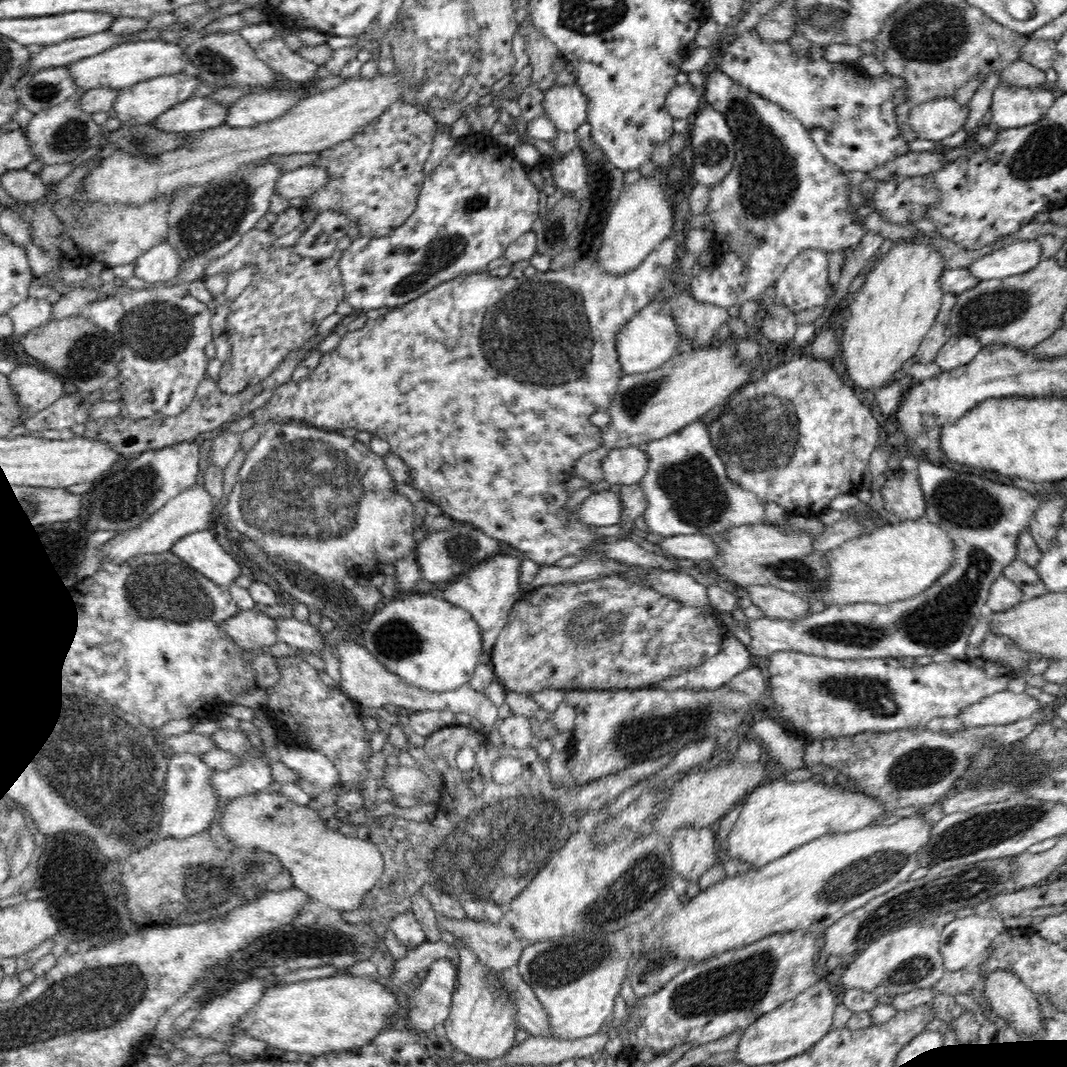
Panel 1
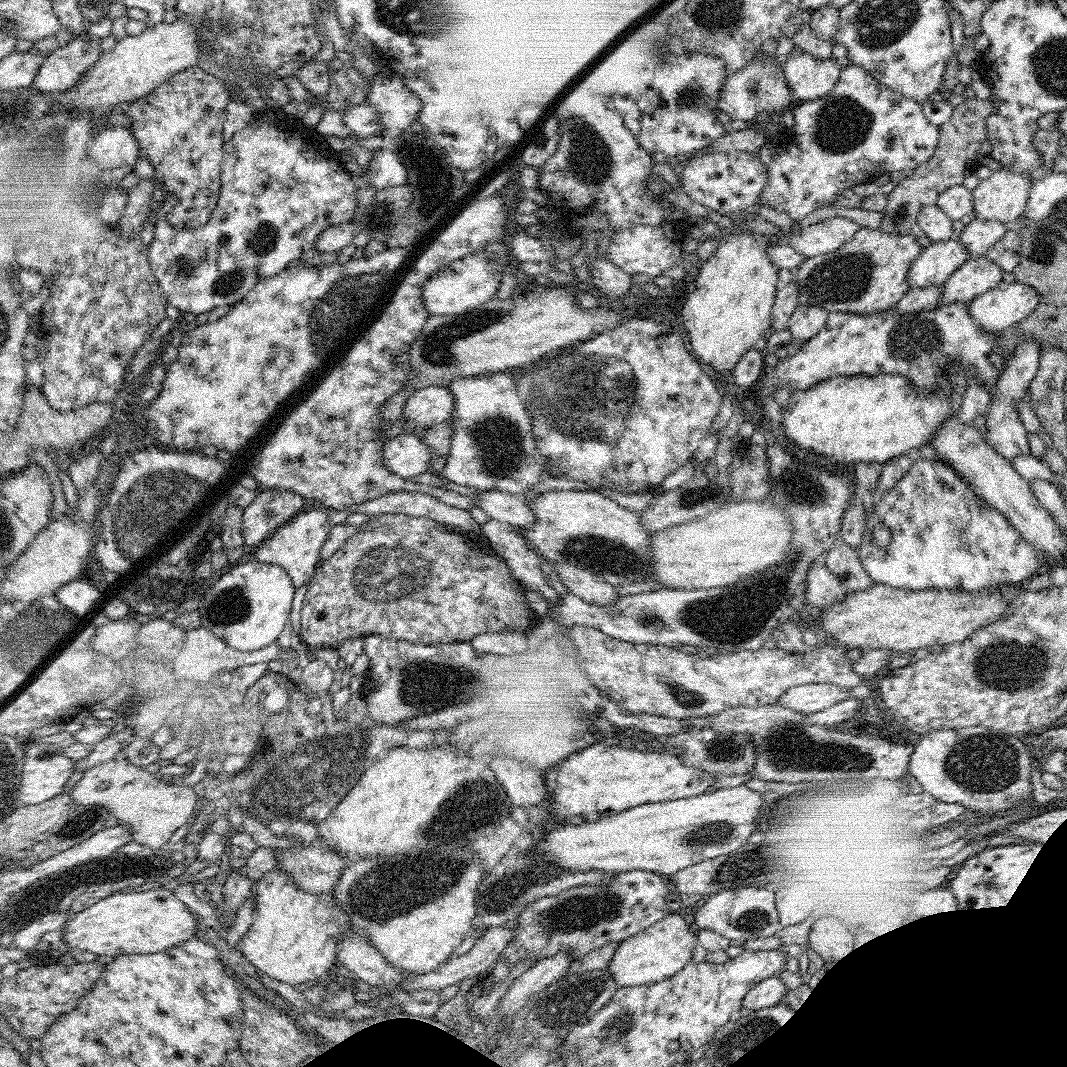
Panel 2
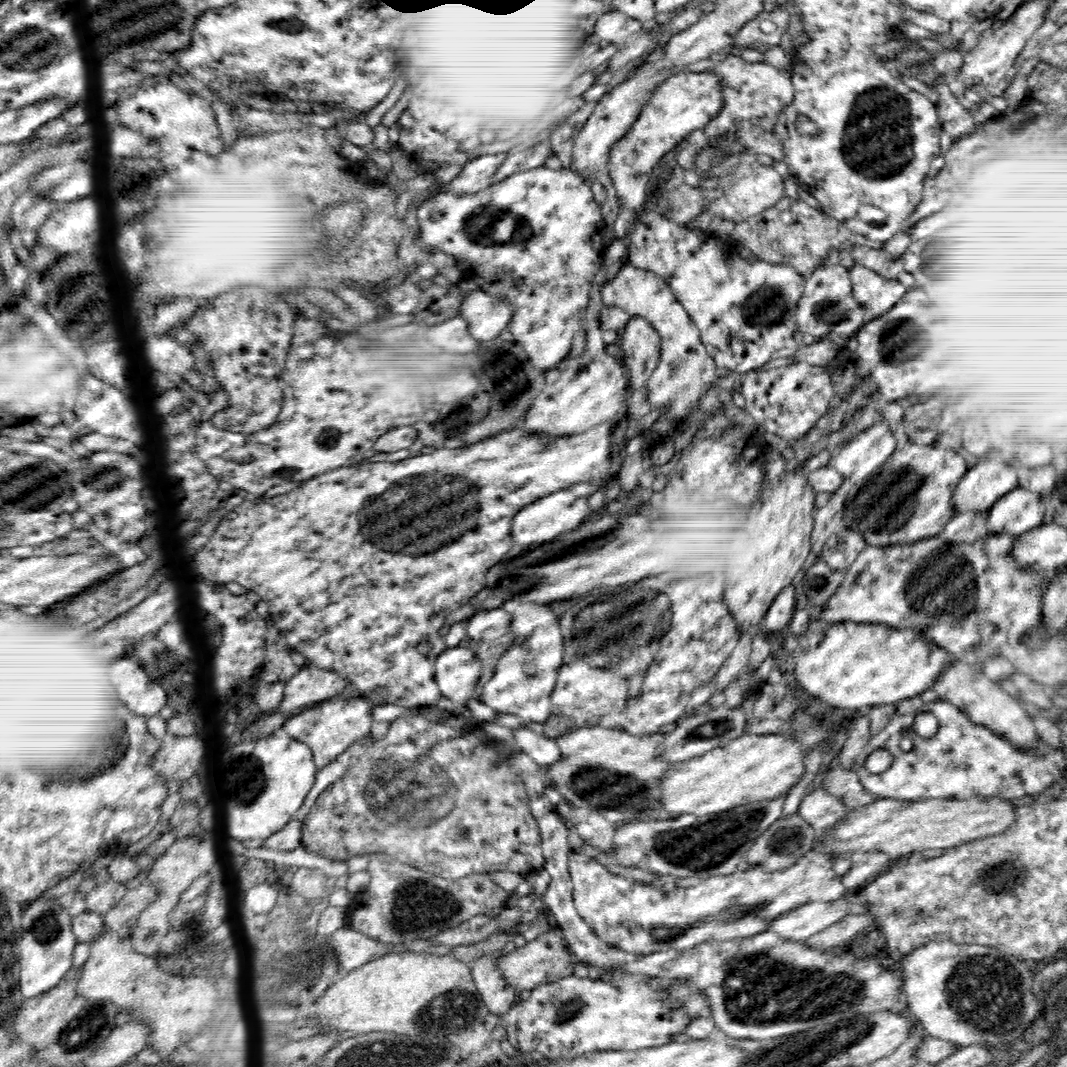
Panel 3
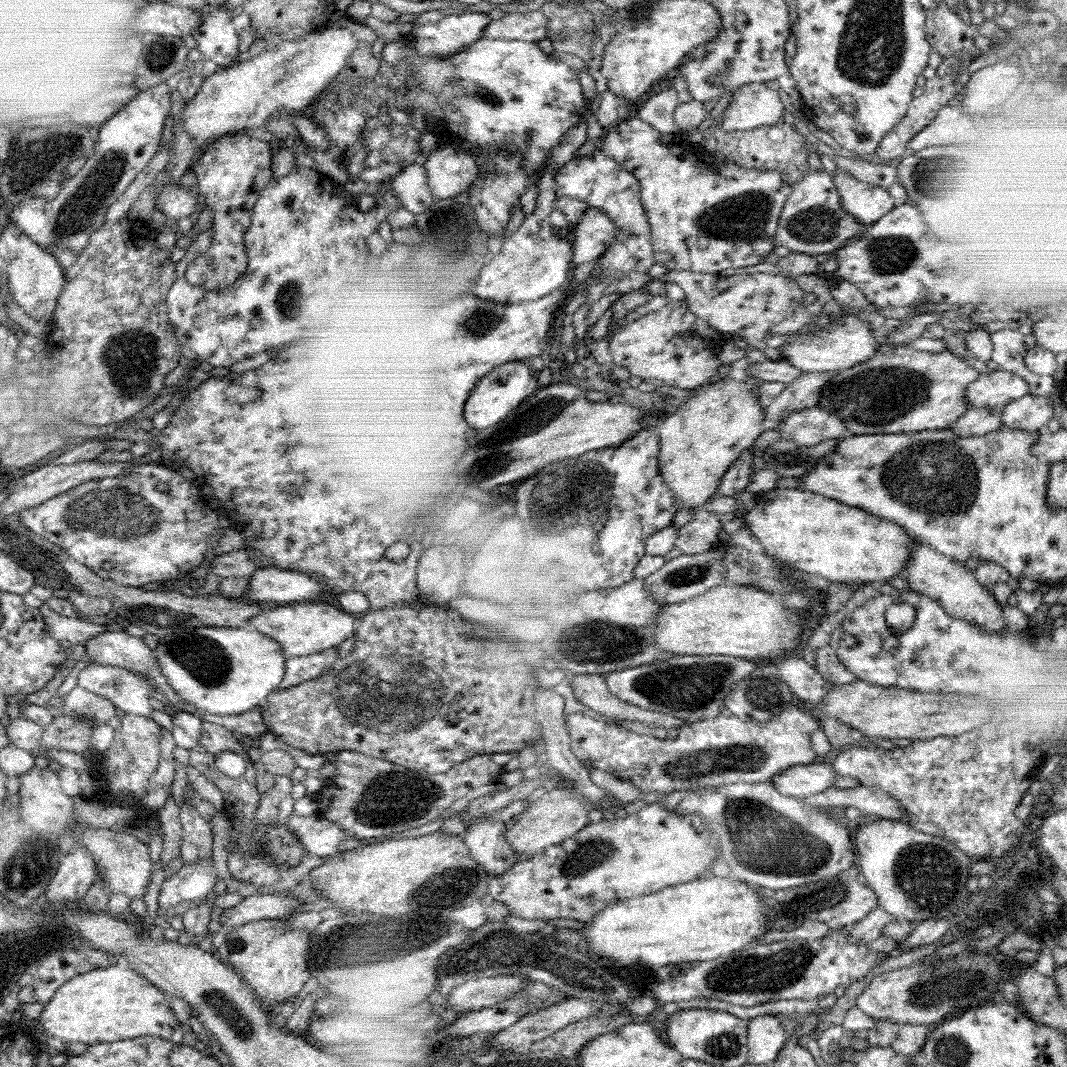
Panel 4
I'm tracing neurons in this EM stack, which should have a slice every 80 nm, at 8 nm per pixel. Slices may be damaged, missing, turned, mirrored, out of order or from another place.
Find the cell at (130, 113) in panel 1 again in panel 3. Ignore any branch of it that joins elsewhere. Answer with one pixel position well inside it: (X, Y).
(77, 225)

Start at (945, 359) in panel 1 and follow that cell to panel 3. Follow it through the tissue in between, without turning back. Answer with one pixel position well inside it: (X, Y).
(843, 549)

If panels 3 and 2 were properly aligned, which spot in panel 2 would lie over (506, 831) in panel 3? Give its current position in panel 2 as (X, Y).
(502, 598)

